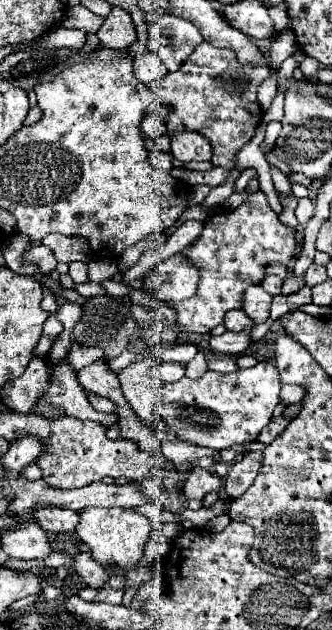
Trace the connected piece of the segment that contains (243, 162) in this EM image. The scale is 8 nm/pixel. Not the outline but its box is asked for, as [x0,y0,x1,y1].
[236,126,280,215]

